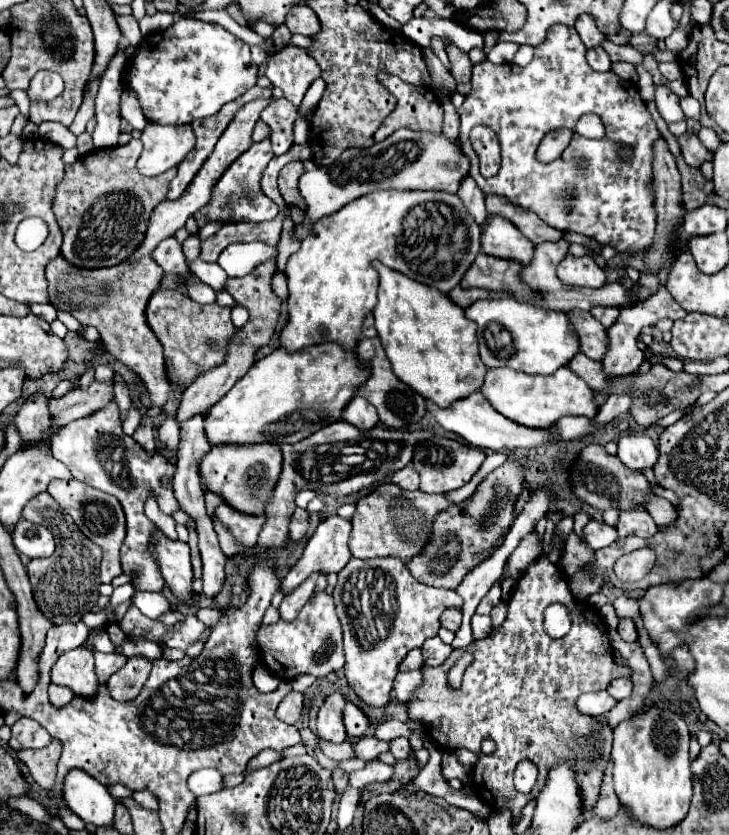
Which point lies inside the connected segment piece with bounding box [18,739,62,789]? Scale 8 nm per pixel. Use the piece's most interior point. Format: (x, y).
(42, 762)

